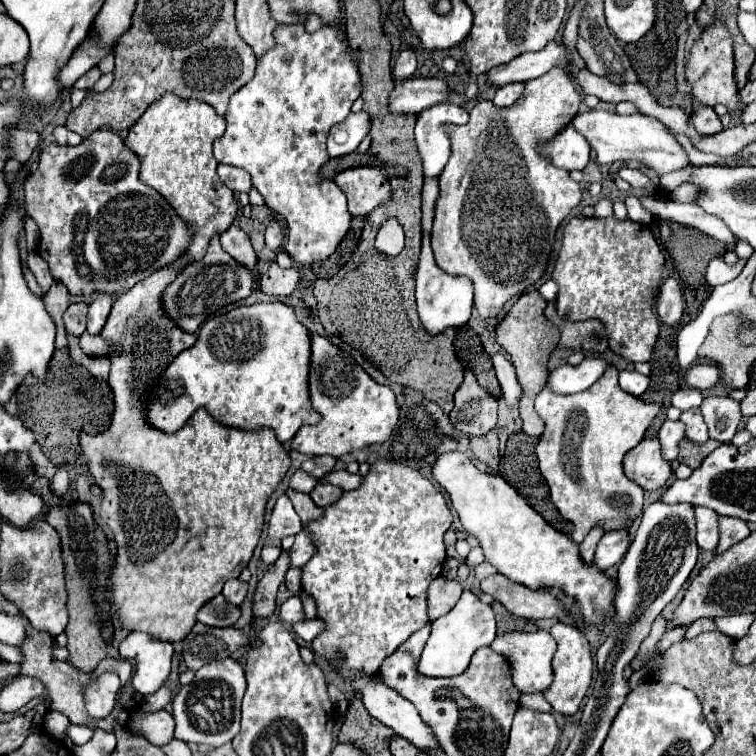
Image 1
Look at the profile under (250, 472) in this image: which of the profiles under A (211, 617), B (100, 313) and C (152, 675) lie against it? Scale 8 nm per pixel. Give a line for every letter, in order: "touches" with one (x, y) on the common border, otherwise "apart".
A: touches (204, 604)
B: touches (107, 316)
C: touches (153, 639)

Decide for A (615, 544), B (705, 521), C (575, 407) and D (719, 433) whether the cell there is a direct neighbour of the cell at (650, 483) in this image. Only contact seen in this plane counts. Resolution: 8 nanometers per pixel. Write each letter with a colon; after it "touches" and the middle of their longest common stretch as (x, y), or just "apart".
A: apart
B: apart
C: touches (624, 469)
D: apart

